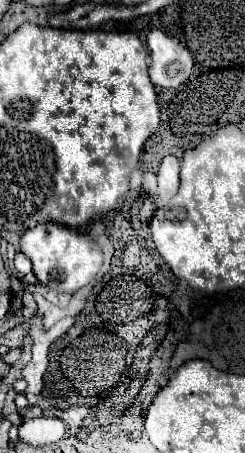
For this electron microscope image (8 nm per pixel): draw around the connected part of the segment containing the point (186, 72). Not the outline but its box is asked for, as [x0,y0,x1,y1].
[147,31,193,89]

